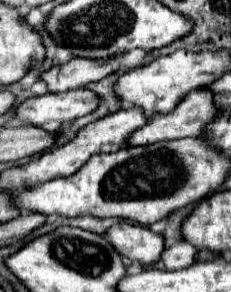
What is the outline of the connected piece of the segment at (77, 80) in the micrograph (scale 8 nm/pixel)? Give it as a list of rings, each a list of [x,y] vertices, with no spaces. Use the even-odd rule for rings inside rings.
[[[121,56],[117,58],[105,58],[105,60],[85,60],[85,58],[71,58],[67,64],[61,64],[61,66],[53,66],[49,70],[45,70],[39,80],[47,86],[49,92],[65,92],[65,90],[73,90],[73,88],[85,88],[89,82],[97,82],[101,78],[105,78],[107,74],[115,72],[119,68],[119,60]]]

